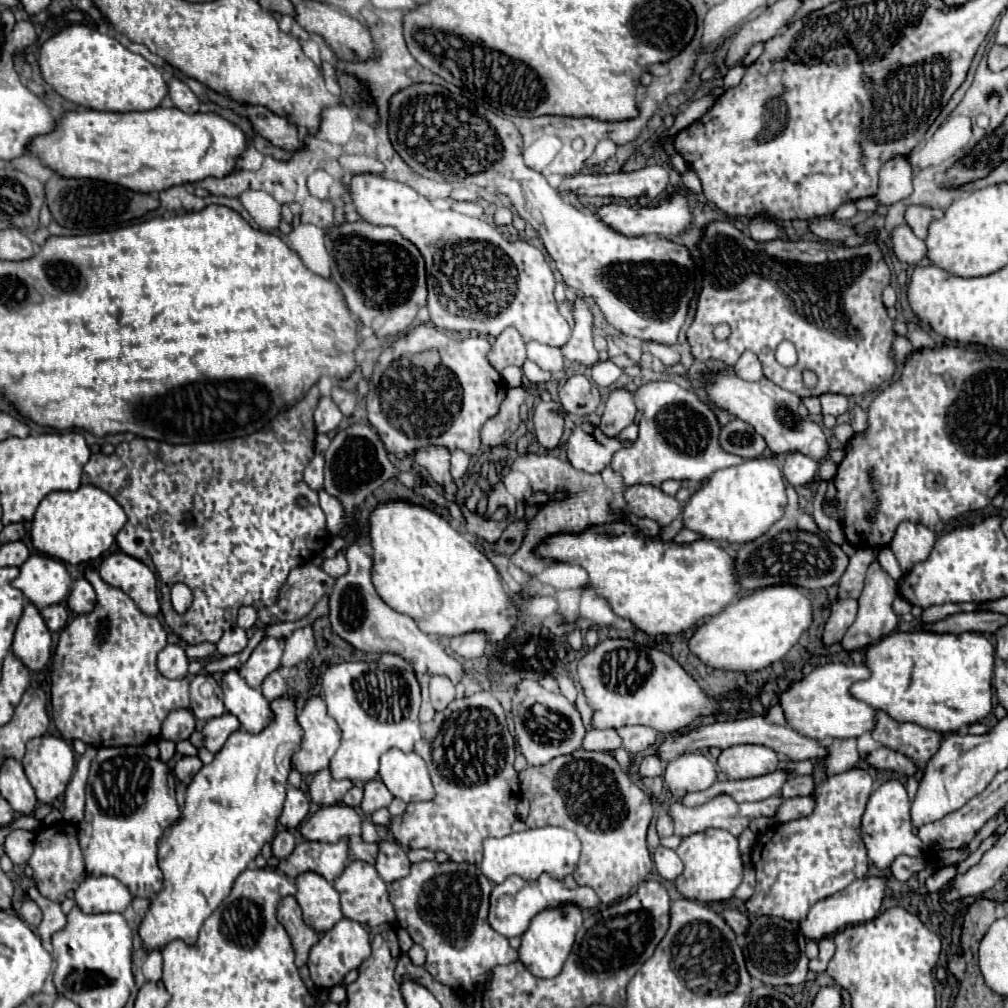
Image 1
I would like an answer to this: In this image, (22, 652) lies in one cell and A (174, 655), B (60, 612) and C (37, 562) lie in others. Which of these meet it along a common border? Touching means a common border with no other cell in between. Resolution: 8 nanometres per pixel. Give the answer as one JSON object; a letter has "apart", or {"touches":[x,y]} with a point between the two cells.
{"A":"apart","B":{"touches":[45,623]},"C":{"touches":[33,604]}}

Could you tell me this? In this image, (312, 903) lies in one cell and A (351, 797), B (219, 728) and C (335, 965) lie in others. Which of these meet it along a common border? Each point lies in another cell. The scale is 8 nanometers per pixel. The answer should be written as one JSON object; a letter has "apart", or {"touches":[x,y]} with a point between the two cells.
{"A":"apart","B":"apart","C":{"touches":[331,929]}}

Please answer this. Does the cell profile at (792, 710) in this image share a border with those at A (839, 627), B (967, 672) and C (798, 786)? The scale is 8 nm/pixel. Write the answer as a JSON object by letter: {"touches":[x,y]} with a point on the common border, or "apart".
{"A":"apart","B":{"touches":[860,681]},"C":"apart"}

